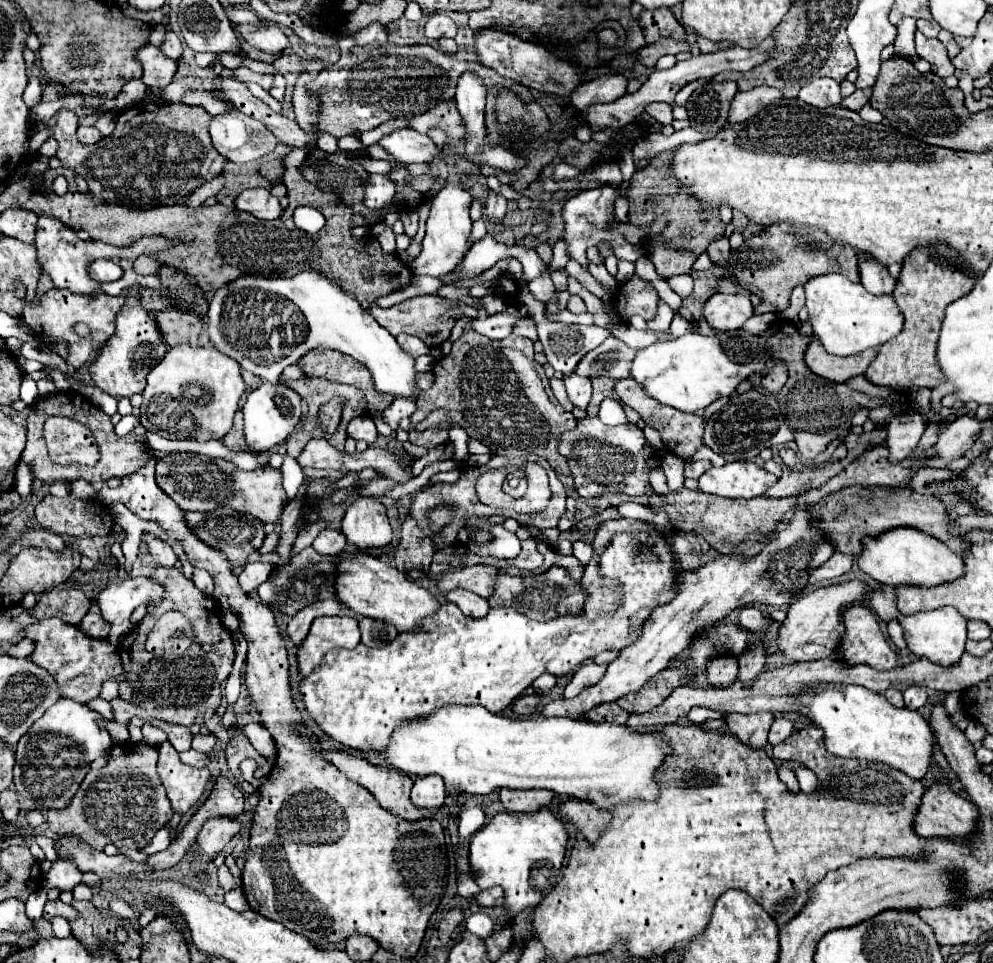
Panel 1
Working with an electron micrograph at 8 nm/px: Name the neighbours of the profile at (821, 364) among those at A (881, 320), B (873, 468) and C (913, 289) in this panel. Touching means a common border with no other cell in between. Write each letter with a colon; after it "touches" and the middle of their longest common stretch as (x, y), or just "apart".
A: touches (839, 355)
B: apart
C: touches (872, 360)

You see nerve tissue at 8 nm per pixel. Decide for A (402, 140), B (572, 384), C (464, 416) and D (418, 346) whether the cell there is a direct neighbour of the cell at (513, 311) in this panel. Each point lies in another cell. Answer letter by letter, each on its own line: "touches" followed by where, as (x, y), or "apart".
A: apart
B: apart
C: touches (486, 336)
D: apart

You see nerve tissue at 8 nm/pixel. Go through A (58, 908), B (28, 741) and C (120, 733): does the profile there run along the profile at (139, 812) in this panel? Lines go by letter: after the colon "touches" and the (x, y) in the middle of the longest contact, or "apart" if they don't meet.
A: apart
B: touches (80, 784)
C: touches (120, 743)

